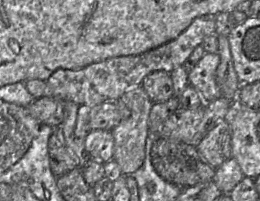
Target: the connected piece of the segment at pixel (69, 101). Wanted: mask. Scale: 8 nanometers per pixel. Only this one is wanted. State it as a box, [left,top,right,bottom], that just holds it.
[24,16,215,168]

